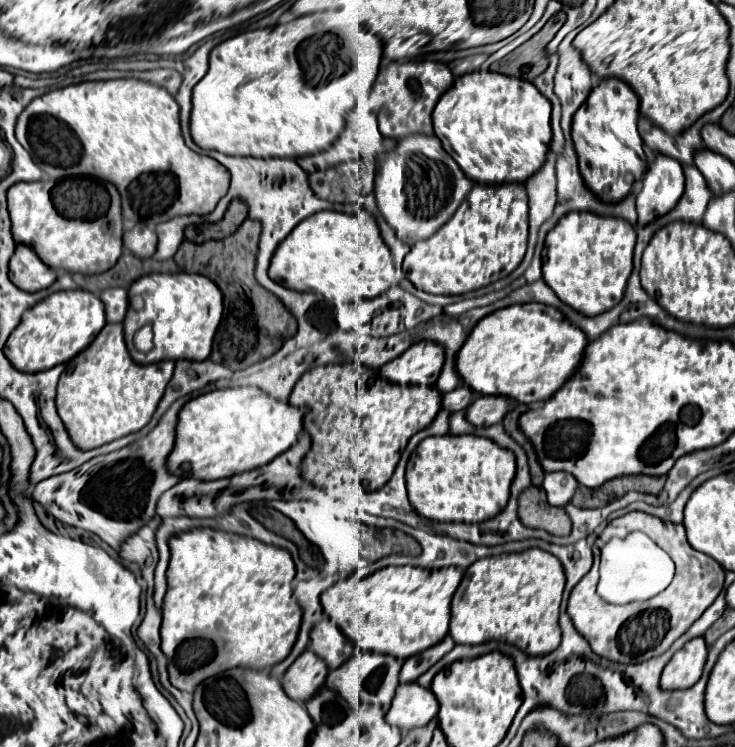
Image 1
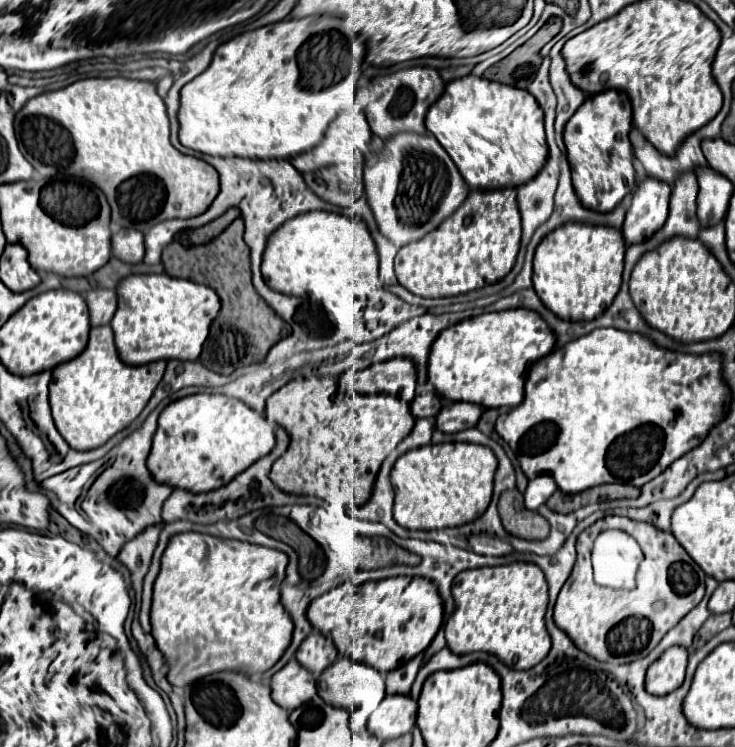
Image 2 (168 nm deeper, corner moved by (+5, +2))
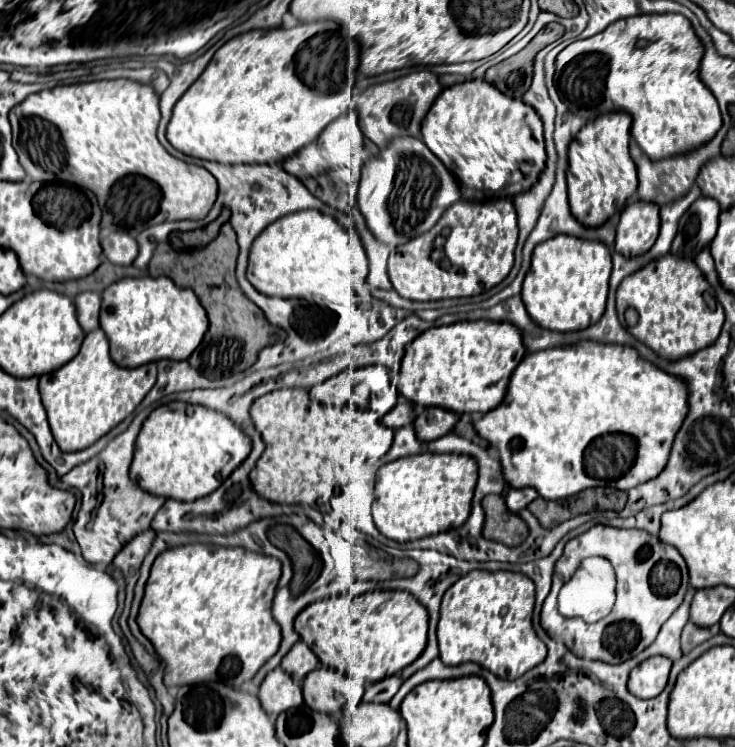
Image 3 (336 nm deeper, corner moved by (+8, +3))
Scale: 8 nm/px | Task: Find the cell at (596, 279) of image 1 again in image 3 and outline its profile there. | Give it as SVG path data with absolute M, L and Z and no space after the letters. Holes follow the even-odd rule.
M554 237L534 249L532 265L524 277L520 297L530 319L542 329L560 333L580 331L602 317L610 271L612 257L604 243L580 241L578 237Z

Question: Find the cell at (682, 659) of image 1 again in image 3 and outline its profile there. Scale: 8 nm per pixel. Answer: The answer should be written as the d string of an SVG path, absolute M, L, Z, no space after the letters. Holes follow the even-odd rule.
M652 657L642 661L642 665L634 667L628 677L628 691L636 695L638 699L652 699L662 693L668 673L670 673L672 661L666 657Z

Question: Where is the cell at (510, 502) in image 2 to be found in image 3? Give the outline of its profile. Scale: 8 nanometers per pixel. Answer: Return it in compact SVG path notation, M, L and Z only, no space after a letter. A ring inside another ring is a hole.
M486 495L482 499L482 509L486 515L482 535L486 539L516 547L528 537L526 523L516 513L508 513L502 495Z

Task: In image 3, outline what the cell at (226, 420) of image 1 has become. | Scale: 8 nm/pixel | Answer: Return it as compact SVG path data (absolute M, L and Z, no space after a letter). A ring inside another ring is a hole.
M172 401L156 407L144 421L130 463L130 479L146 493L196 501L206 497L248 457L250 441L228 417L202 405Z

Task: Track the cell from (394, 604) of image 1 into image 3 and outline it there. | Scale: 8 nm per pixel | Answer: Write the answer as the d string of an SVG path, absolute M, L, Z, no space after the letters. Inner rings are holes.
M372 591L360 597L334 595L308 605L294 619L294 631L300 633L300 641L306 643L324 667L336 669L352 679L362 677L366 683L376 683L386 675L400 673L404 667L414 663L426 647L428 611L406 591Z

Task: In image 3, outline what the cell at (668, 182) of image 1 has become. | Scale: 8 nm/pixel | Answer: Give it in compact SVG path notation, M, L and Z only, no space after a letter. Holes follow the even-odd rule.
M626 205L616 227L614 249L624 257L644 255L656 241L660 215L656 205Z

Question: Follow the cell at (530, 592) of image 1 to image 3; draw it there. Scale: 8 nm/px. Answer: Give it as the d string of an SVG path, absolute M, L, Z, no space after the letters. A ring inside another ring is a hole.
M470 571L458 579L440 605L438 645L444 665L478 663L500 679L516 679L546 657L546 645L532 629L534 585L522 573Z

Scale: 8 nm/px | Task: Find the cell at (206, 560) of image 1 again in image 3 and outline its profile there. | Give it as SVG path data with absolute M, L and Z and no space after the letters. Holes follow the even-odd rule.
M182 545L156 557L146 581L144 599L138 611L142 635L154 645L164 661L164 685L182 687L194 683L222 681L238 689L278 651L280 627L272 619L272 599L280 579L280 561L240 547Z

